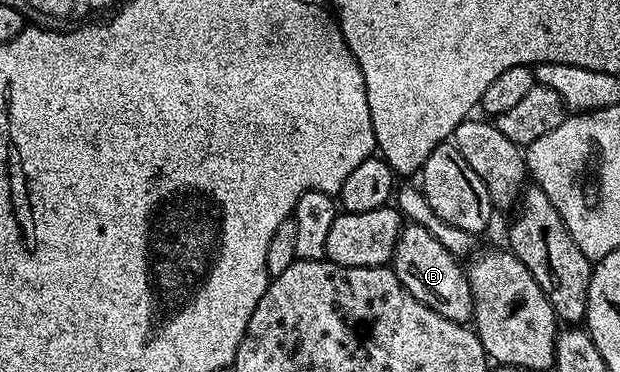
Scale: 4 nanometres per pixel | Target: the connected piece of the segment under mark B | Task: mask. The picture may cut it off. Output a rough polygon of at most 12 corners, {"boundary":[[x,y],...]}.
{"boundary":[[422,225],[401,227],[390,267],[418,302],[472,320],[465,265]]}

